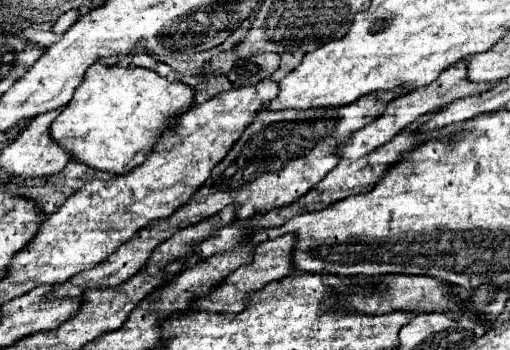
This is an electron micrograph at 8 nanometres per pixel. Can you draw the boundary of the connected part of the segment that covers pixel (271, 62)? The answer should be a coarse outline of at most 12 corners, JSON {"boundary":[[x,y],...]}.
{"boundary":[[276,53],[238,59],[226,73],[234,85],[254,85],[280,65]]}

